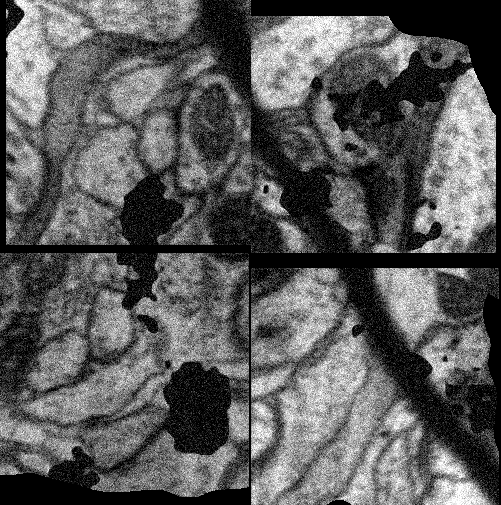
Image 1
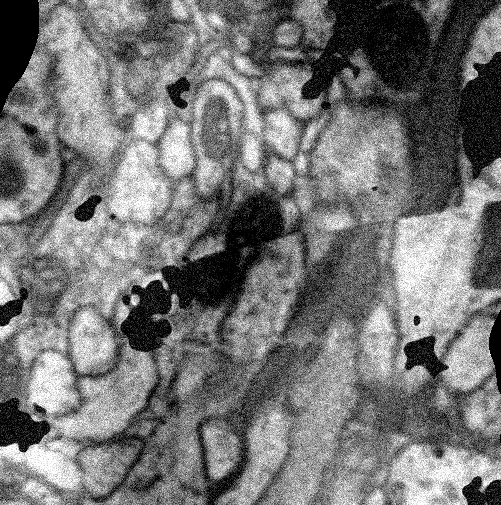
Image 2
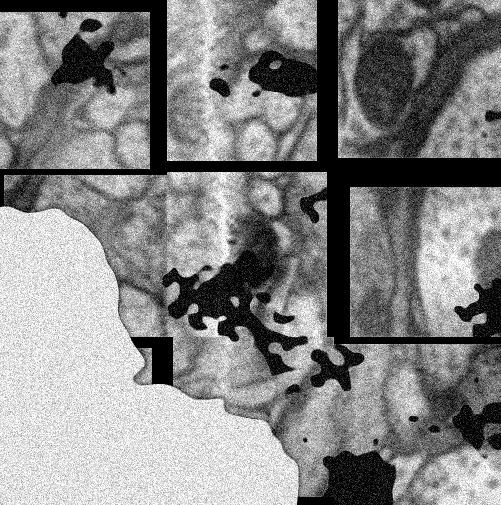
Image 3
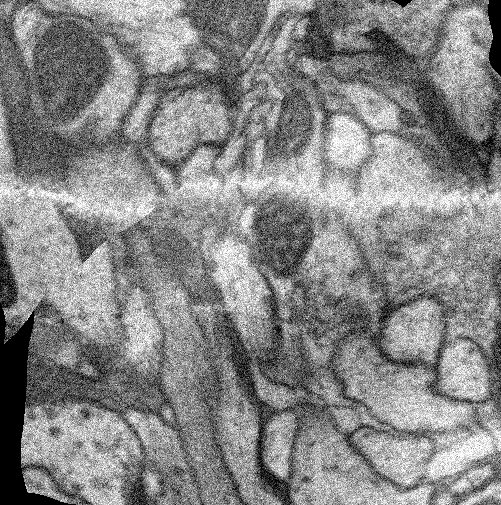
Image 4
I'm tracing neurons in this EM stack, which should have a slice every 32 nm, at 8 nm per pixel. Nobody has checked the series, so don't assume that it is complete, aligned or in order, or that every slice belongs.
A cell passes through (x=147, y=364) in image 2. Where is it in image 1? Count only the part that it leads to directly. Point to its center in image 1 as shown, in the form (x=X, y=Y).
(x=102, y=388)

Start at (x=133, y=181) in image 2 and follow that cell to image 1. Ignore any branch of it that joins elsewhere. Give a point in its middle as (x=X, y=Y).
(x=110, y=170)

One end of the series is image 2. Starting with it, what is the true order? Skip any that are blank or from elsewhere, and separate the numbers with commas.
2, 4, 3, 1

